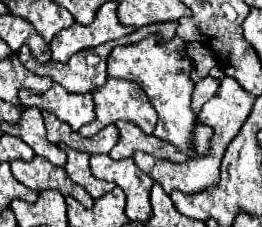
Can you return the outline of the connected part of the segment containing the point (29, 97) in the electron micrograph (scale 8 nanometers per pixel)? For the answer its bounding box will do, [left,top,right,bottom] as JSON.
[20,84,96,130]

